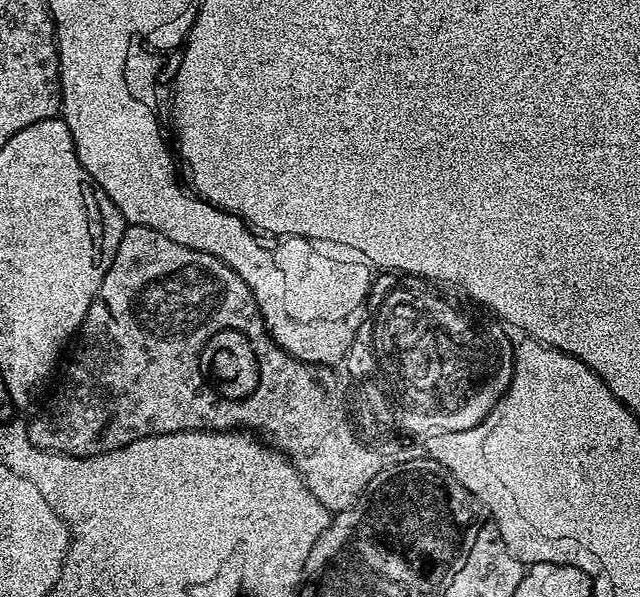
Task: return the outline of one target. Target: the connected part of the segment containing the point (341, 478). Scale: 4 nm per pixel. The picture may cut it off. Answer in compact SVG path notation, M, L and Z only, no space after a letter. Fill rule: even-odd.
M127 226L120 237L120 245L116 249L116 257L112 257L112 265L108 265L108 273L100 285L98 295L92 301L88 313L78 329L76 342L73 344L68 358L60 371L60 378L56 386L49 392L45 400L46 408L38 416L30 419L32 425L32 444L45 451L55 451L61 455L102 455L110 447L122 447L137 439L149 435L167 435L170 431L233 431L245 429L250 433L257 433L269 446L279 450L289 457L291 465L300 473L304 485L331 513L348 509L366 491L366 486L372 481L371 476L380 469L382 462L378 455L363 450L353 441L350 428L346 425L342 410L322 411L322 403L318 403L318 371L322 367L322 379L326 379L329 369L320 363L305 363L293 359L289 353L279 347L270 337L266 329L266 322L258 311L258 302L254 299L252 289L236 272L215 255L200 253L196 249L188 249L184 245L176 245L176 241L168 241L164 233L156 233L156 229L147 227Z

